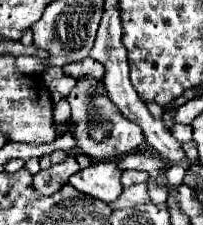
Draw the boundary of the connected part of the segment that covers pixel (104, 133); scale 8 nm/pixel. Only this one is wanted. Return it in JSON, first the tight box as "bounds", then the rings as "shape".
{"bounds":[65,79,145,159],"shape":[[[77,79],[77,85],[65,97],[71,105],[71,135],[77,141],[77,147],[93,159],[115,159],[135,147],[139,147],[145,137],[141,127],[131,123],[121,115],[117,105],[107,97],[107,91],[97,79]]]}

